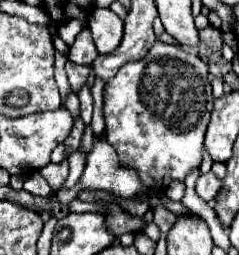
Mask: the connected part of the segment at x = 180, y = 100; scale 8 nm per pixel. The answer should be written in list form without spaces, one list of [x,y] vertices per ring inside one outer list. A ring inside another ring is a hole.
[[[157,41],[141,61],[123,65],[117,75],[107,81],[103,89],[103,101],[107,143],[115,147],[121,165],[137,169],[141,181],[147,187],[155,191],[165,191],[167,179],[183,181],[193,167],[199,167],[205,129],[213,109],[213,95],[211,83],[207,79],[207,65],[197,55],[187,53],[179,45],[167,45]]]

